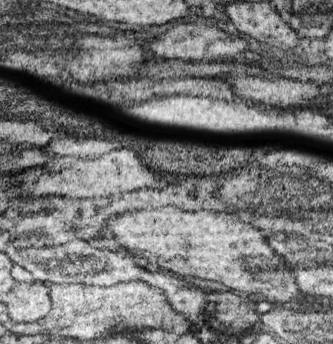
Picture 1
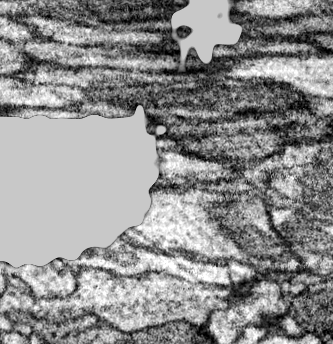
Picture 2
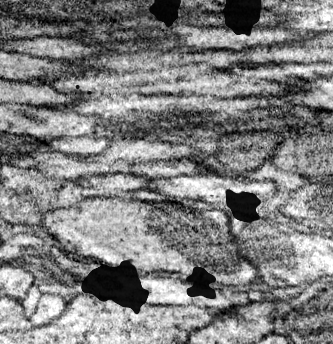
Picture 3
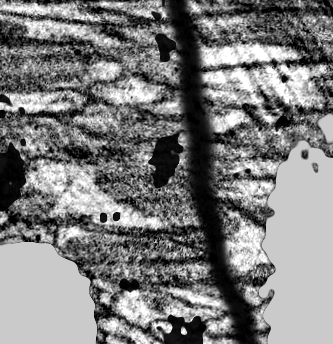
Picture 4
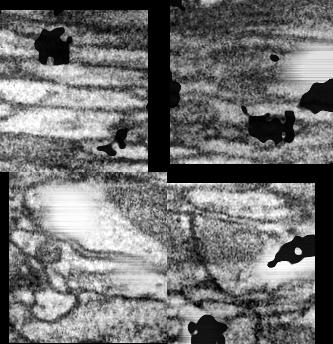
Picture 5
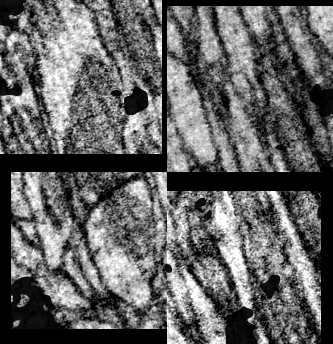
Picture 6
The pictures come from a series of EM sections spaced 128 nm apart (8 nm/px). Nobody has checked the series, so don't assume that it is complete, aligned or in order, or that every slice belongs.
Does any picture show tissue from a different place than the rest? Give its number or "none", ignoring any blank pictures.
none

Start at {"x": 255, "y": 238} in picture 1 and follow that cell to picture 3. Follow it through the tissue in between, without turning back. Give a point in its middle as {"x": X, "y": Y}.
{"x": 151, "y": 237}

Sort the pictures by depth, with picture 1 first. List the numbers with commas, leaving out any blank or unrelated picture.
1, 2, 3, 5, 6, 4

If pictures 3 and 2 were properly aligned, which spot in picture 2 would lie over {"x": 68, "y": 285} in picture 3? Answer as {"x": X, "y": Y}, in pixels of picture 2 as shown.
{"x": 89, "y": 255}

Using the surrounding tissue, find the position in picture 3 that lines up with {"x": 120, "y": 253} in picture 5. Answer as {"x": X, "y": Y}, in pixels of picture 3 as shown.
{"x": 116, "y": 257}

